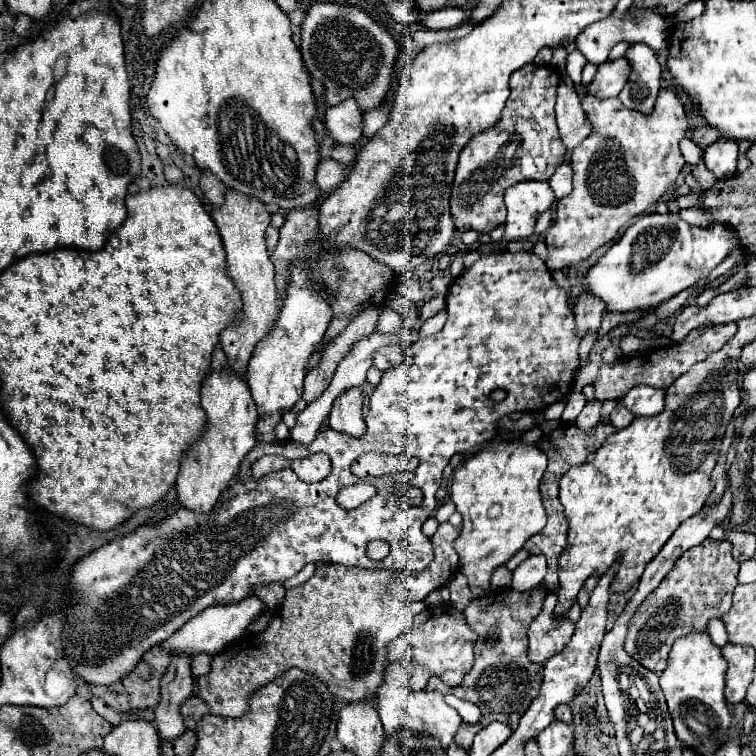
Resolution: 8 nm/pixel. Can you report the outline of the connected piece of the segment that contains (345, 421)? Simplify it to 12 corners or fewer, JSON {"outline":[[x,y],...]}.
{"outline":[[362,391],[337,397],[328,420],[332,429],[360,439]]}

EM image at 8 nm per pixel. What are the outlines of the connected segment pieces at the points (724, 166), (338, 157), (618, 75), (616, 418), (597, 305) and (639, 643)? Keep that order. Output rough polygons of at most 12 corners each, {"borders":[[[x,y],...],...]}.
{"borders":[[[714,141],[704,165],[716,179],[736,173],[738,143]],[[334,147],[332,159],[344,167],[354,163],[354,147]],[[624,57],[598,65],[586,89],[600,99],[616,97],[630,67]],[[616,405],[610,413],[614,429],[630,425],[634,415],[626,407]],[[580,293],[574,307],[576,335],[598,331],[602,323],[602,301]],[[730,541],[688,549],[630,621],[626,651],[662,673],[670,647],[730,611]]]}

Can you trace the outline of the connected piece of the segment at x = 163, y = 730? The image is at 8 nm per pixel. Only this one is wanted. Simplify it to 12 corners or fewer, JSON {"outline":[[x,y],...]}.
{"outline":[[176,653],[160,679],[154,723],[164,743],[186,731],[190,657]]}

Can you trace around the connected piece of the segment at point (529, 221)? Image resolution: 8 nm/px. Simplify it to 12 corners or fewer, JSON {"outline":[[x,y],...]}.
{"outline":[[520,181],[506,189],[504,239],[481,245],[482,255],[526,240],[554,203],[546,181]]}

